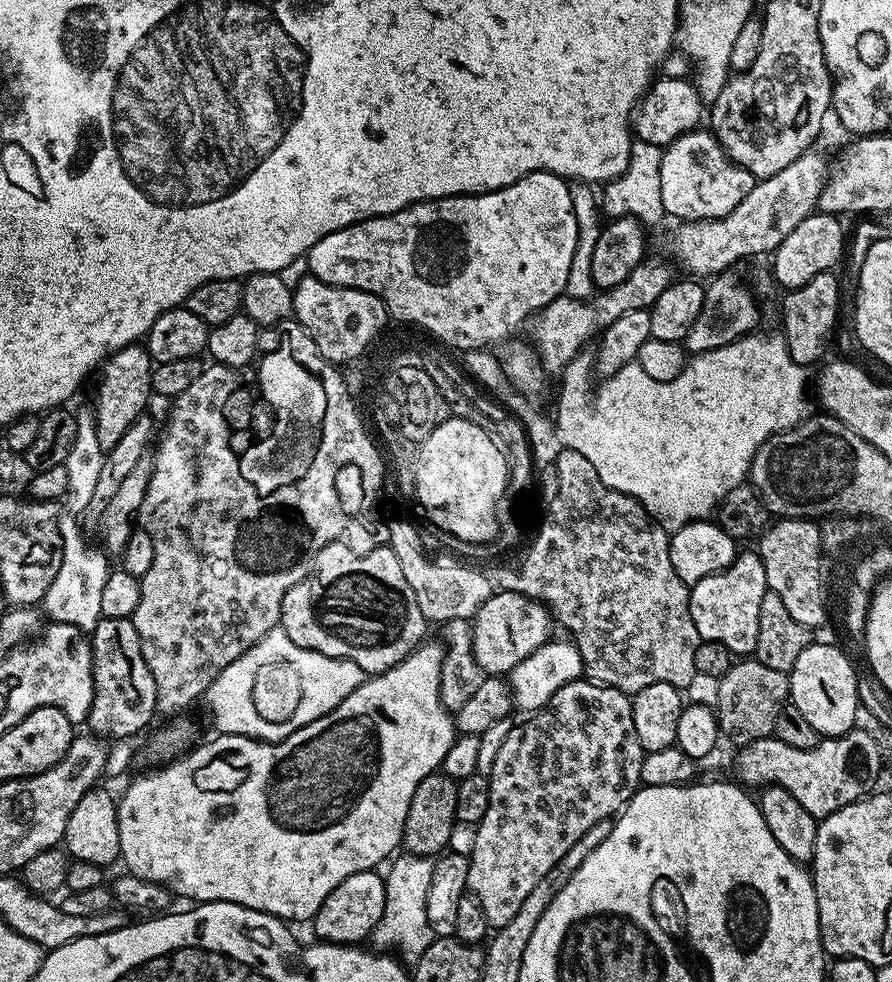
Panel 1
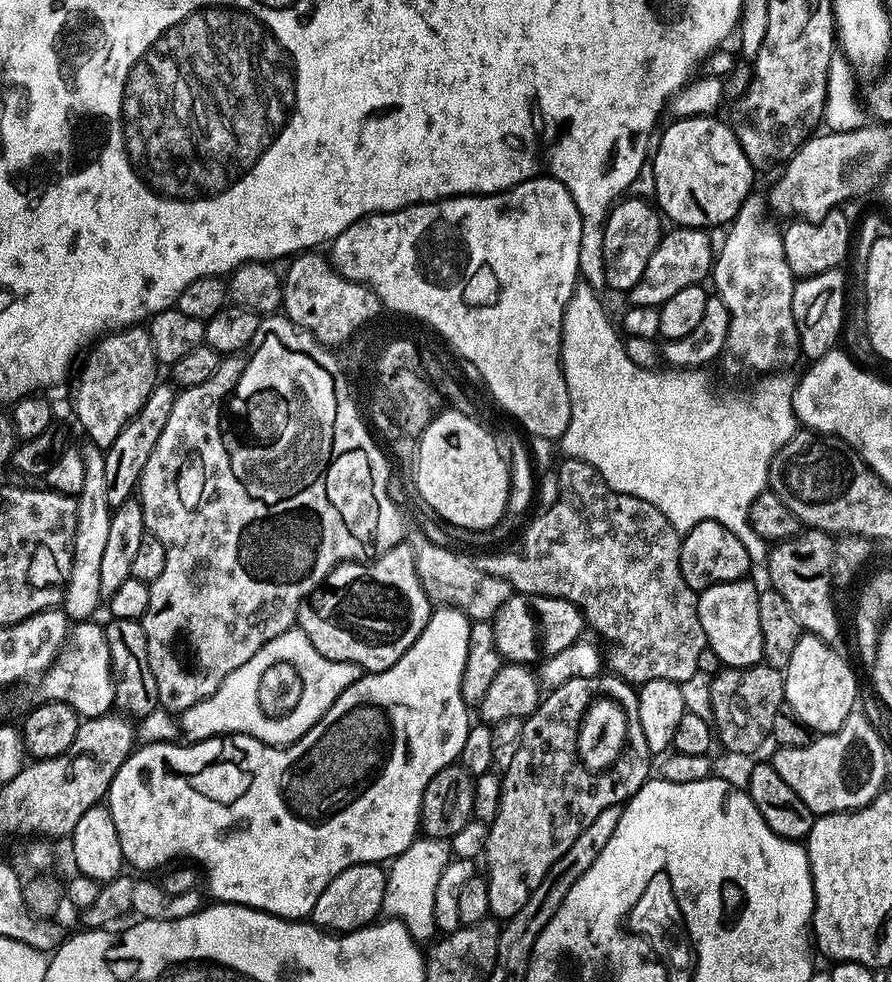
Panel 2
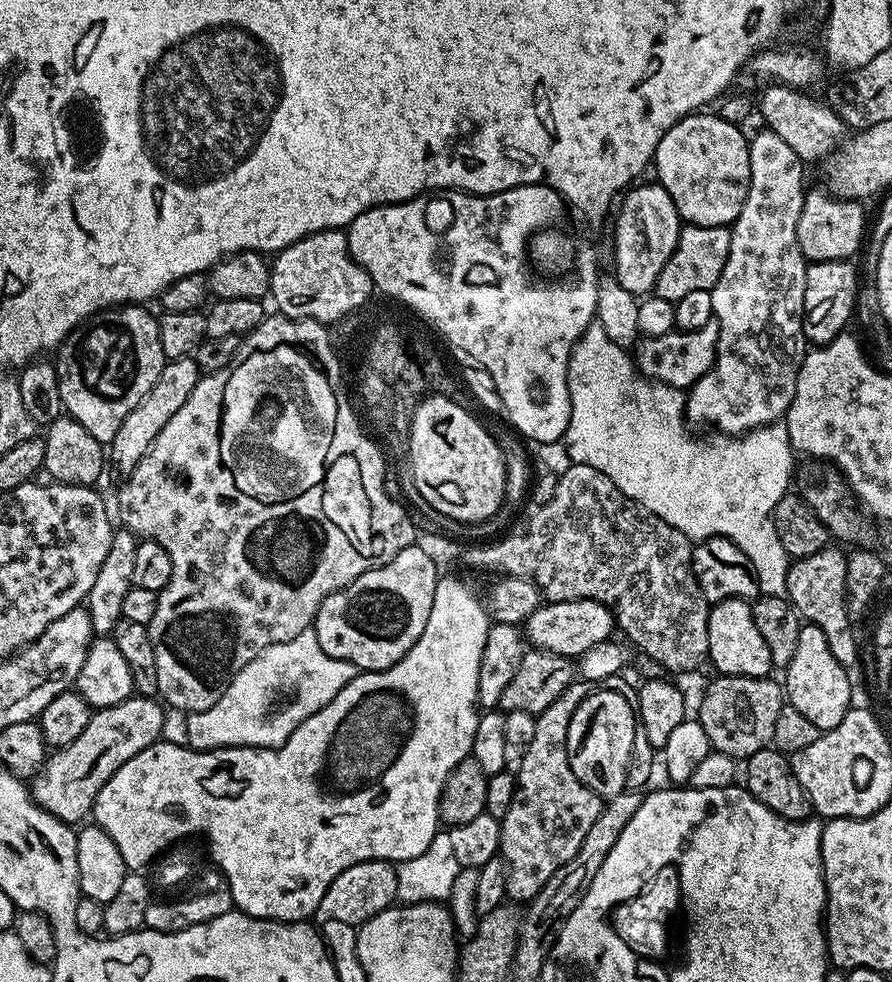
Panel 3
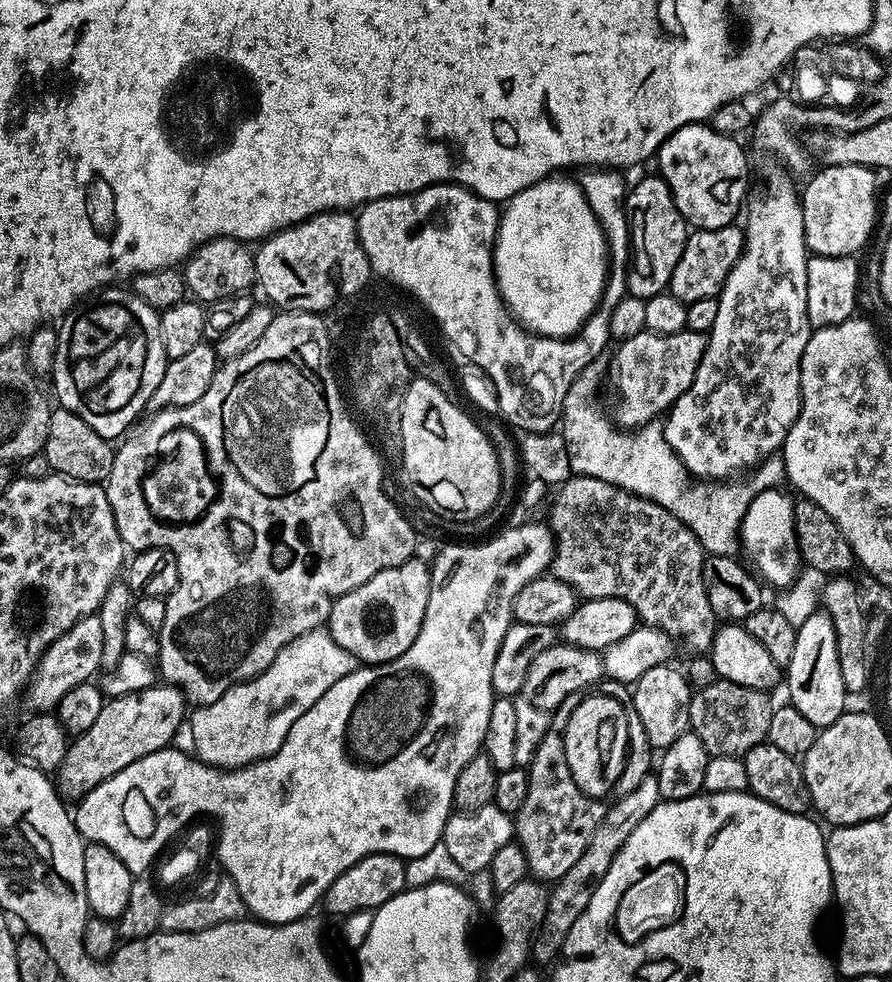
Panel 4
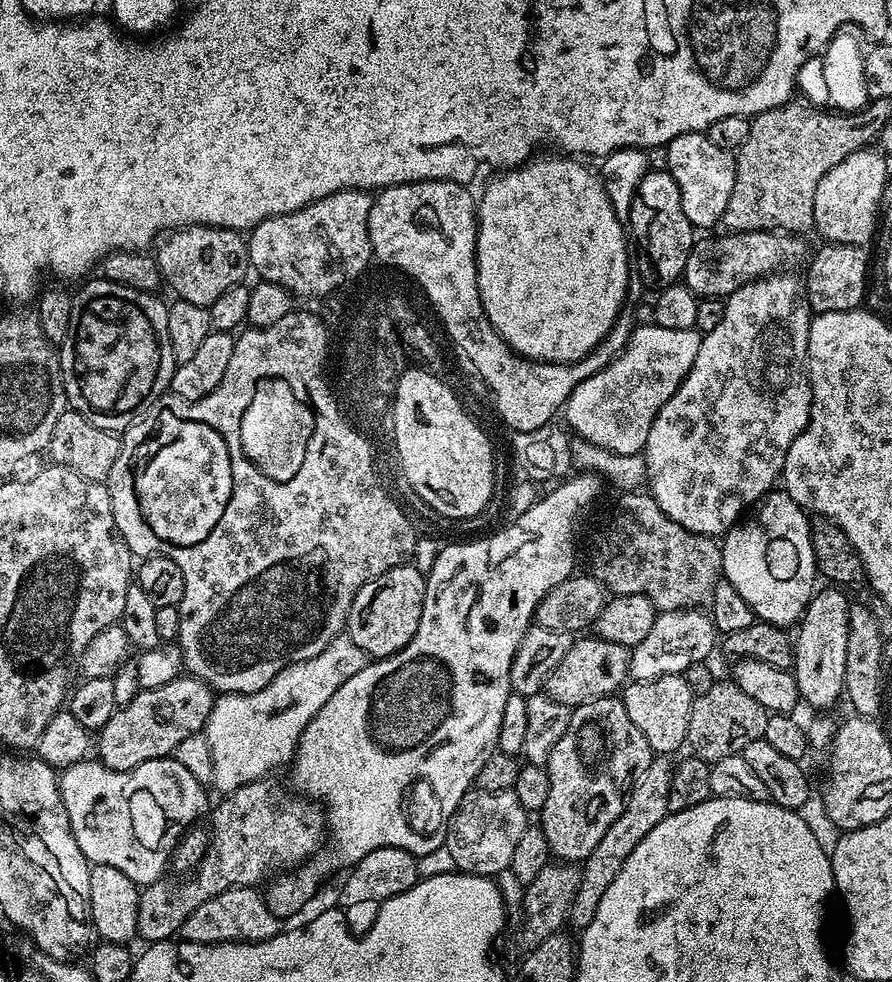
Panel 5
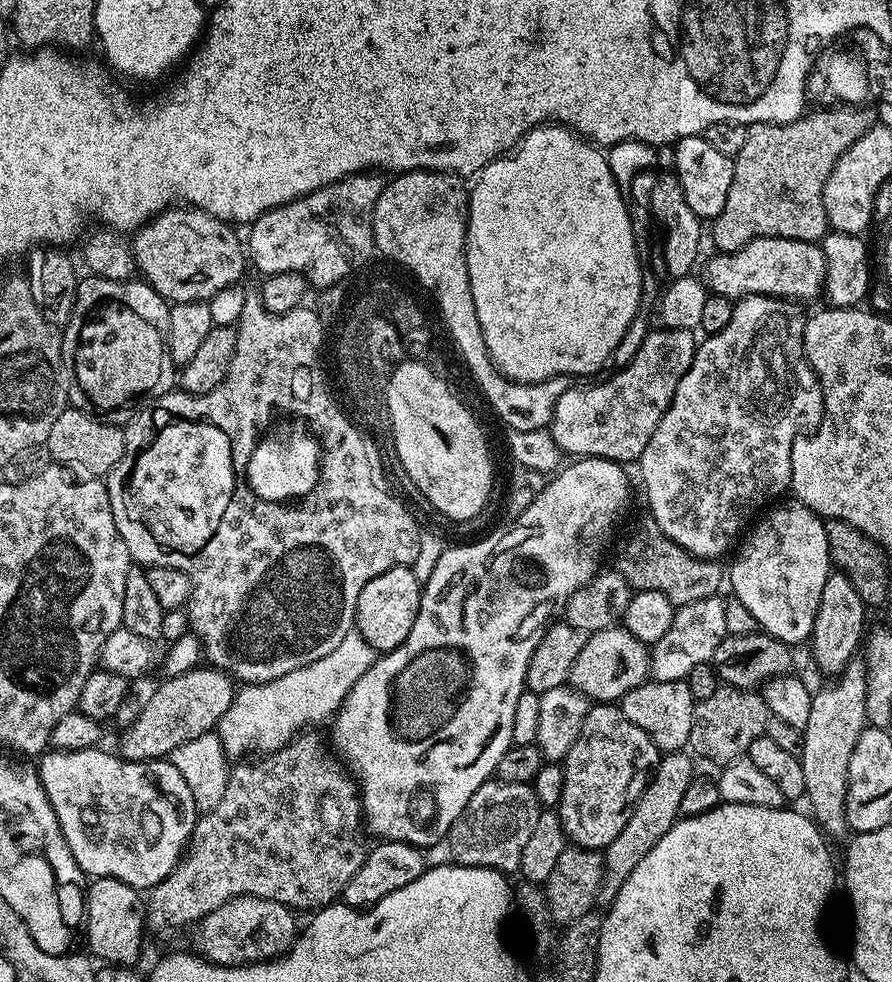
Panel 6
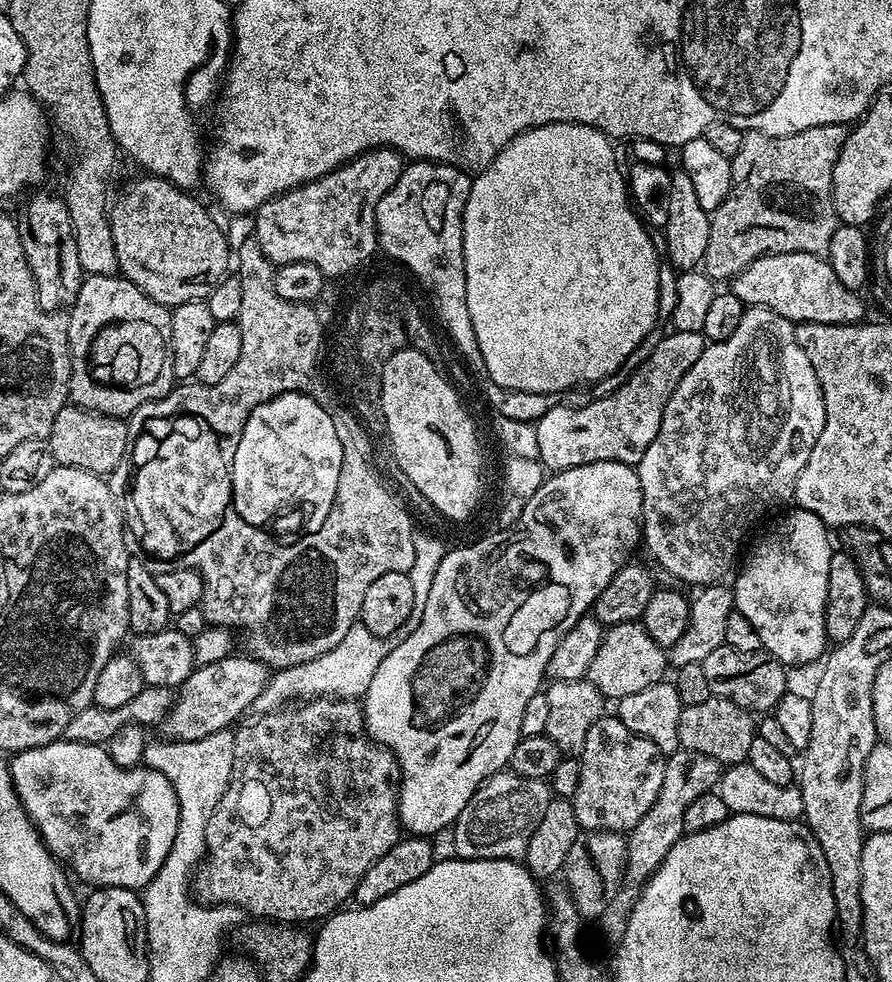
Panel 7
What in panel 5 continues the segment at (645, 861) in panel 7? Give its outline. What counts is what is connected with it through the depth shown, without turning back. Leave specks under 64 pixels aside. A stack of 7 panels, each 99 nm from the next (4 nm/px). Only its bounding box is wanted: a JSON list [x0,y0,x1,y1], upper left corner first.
[582,755,674,890]

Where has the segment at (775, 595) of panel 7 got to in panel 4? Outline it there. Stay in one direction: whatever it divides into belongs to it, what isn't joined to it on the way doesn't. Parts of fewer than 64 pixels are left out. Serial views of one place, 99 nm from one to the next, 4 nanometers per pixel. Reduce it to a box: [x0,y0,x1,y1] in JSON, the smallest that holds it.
[740,488,802,590]

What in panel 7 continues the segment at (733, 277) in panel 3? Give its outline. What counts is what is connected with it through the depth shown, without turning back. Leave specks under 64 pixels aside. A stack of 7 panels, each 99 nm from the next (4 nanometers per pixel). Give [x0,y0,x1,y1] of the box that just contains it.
[638,307,824,586]

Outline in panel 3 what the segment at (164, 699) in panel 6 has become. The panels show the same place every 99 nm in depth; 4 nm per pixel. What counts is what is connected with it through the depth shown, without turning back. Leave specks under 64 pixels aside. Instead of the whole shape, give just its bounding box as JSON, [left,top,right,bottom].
[30,694,165,825]

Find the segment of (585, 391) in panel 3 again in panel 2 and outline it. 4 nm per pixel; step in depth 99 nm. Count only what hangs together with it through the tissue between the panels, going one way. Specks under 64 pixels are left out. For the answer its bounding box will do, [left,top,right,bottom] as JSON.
[558,283,798,565]

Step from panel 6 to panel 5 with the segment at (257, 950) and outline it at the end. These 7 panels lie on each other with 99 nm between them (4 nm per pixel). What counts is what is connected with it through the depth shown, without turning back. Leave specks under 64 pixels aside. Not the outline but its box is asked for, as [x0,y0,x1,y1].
[179,887,282,944]

